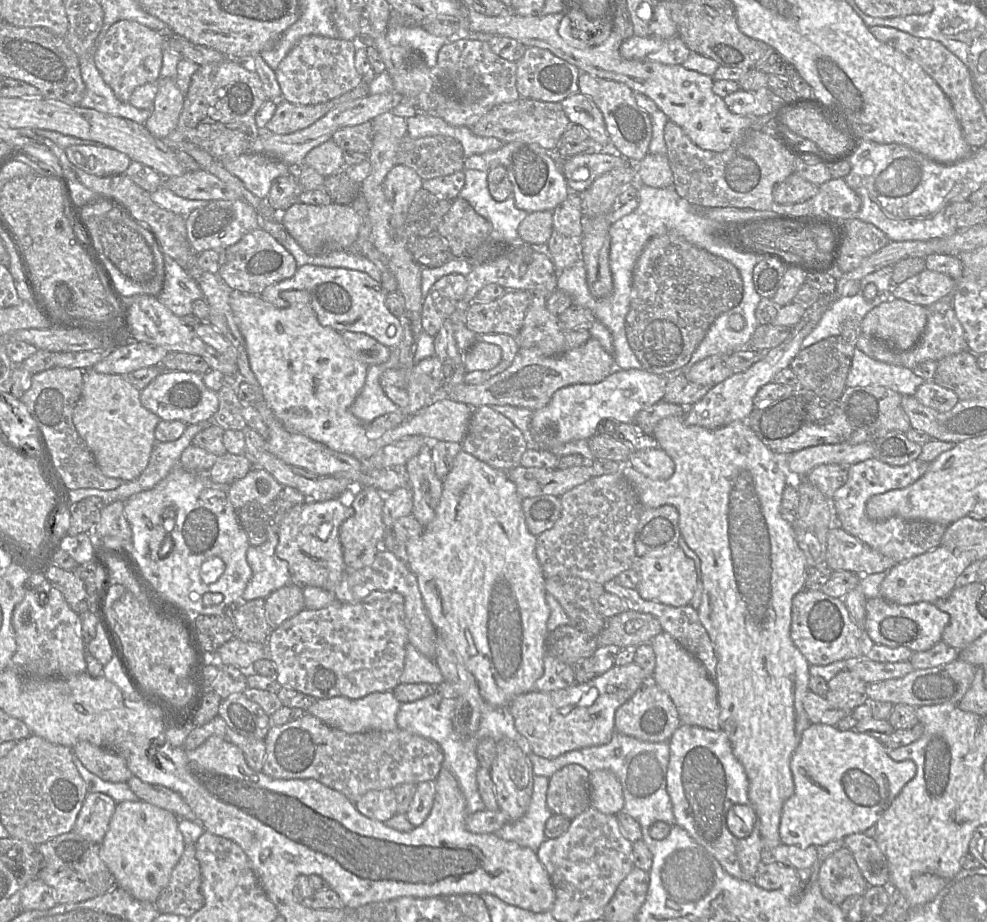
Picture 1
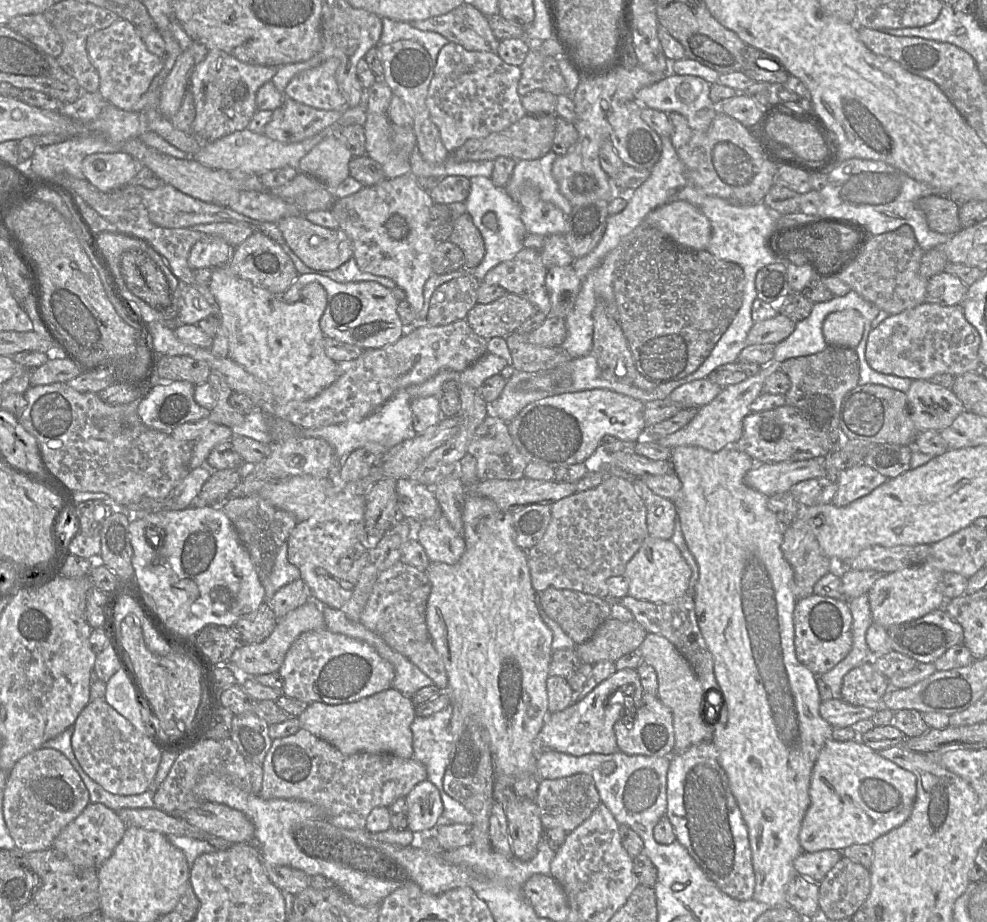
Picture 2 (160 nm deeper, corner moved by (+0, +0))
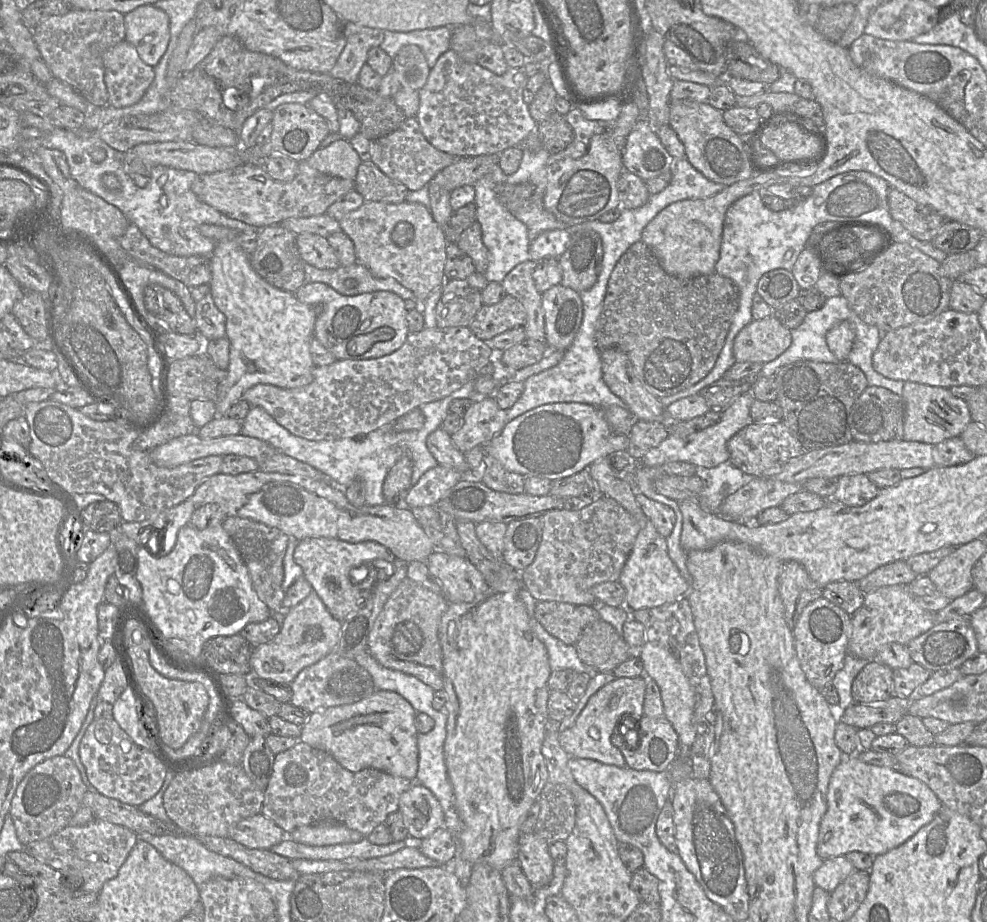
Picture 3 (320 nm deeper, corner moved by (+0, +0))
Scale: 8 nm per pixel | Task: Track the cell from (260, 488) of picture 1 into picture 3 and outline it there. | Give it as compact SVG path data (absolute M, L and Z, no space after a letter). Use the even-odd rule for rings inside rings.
M228 516L222 523L222 527L237 547L248 569L252 586L259 599L264 602L272 612L281 611L285 596L285 592L281 587L284 576L283 559L289 536L278 528L237 516Z

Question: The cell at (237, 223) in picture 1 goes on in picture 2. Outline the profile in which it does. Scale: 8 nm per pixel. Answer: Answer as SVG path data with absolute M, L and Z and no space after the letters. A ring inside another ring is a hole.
M208 237L198 241L188 258L190 269L226 266L234 253L234 248L218 237Z

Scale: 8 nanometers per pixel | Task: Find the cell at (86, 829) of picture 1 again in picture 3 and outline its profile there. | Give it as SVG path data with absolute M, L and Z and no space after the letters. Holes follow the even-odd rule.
M96 818L84 826L68 825L48 838L24 846L24 850L41 862L61 872L64 882L68 886L73 888L72 884L67 880L67 876L79 876L82 879L82 886L78 888L79 890L99 893L105 882L117 876L119 869L137 841L138 835L130 829Z

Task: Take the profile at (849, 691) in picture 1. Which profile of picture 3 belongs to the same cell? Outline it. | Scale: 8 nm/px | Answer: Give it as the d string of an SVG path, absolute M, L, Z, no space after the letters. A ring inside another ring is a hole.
M870 660L852 682L851 694L859 704L878 704L893 696L893 669Z

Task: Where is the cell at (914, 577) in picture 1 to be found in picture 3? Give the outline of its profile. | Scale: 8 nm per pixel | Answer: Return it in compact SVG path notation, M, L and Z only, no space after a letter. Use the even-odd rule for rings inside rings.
M907 585L881 587L865 594L862 606L851 615L847 653L865 660L876 660L878 651L888 643L907 645L935 625L935 614L920 607L910 595Z

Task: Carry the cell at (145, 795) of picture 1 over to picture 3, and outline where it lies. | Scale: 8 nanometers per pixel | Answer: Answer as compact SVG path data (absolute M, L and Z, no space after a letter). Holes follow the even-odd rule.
M260 813L232 826L228 837L248 848L270 850L286 840L286 835L282 828Z

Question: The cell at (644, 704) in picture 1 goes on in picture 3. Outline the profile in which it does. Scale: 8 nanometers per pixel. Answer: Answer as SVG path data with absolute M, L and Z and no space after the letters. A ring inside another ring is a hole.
M643 715L638 721L638 746L631 749L625 739L626 727L617 729L612 744L624 756L626 766L634 770L666 772L678 757L678 735L672 724L661 717Z

